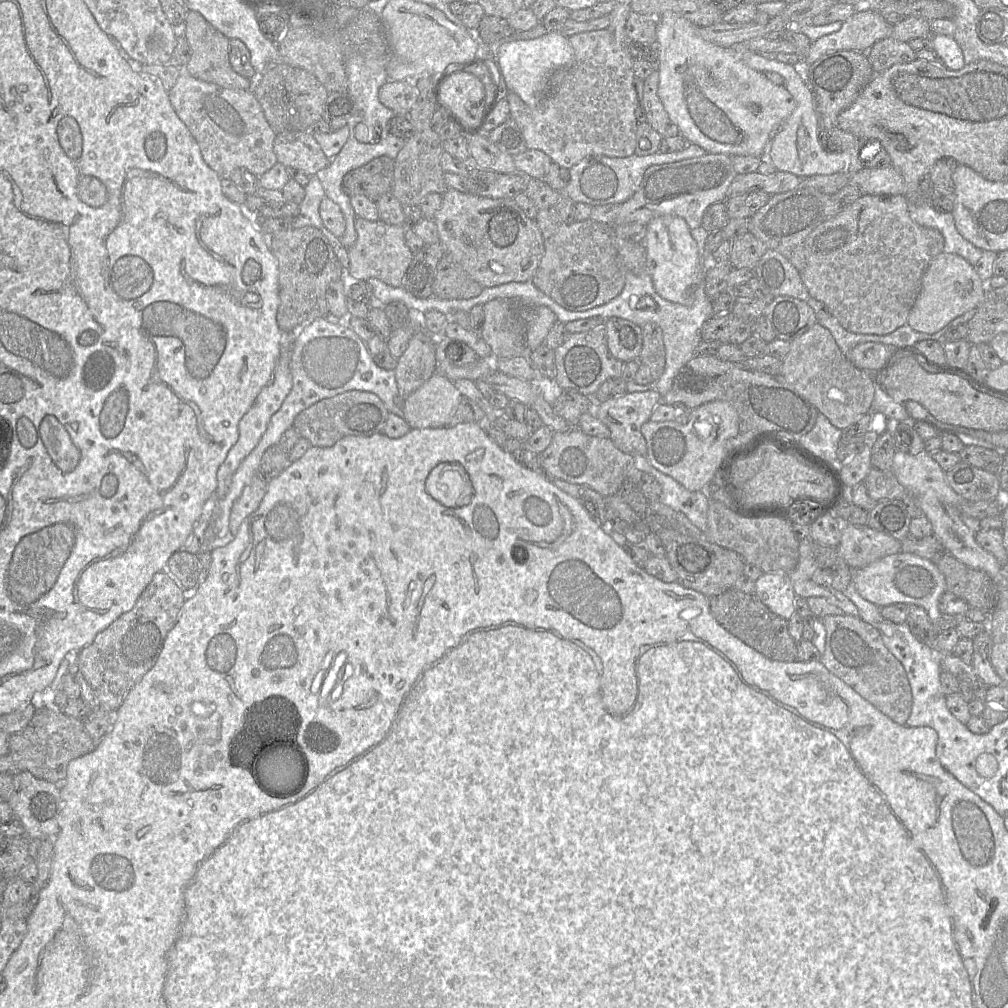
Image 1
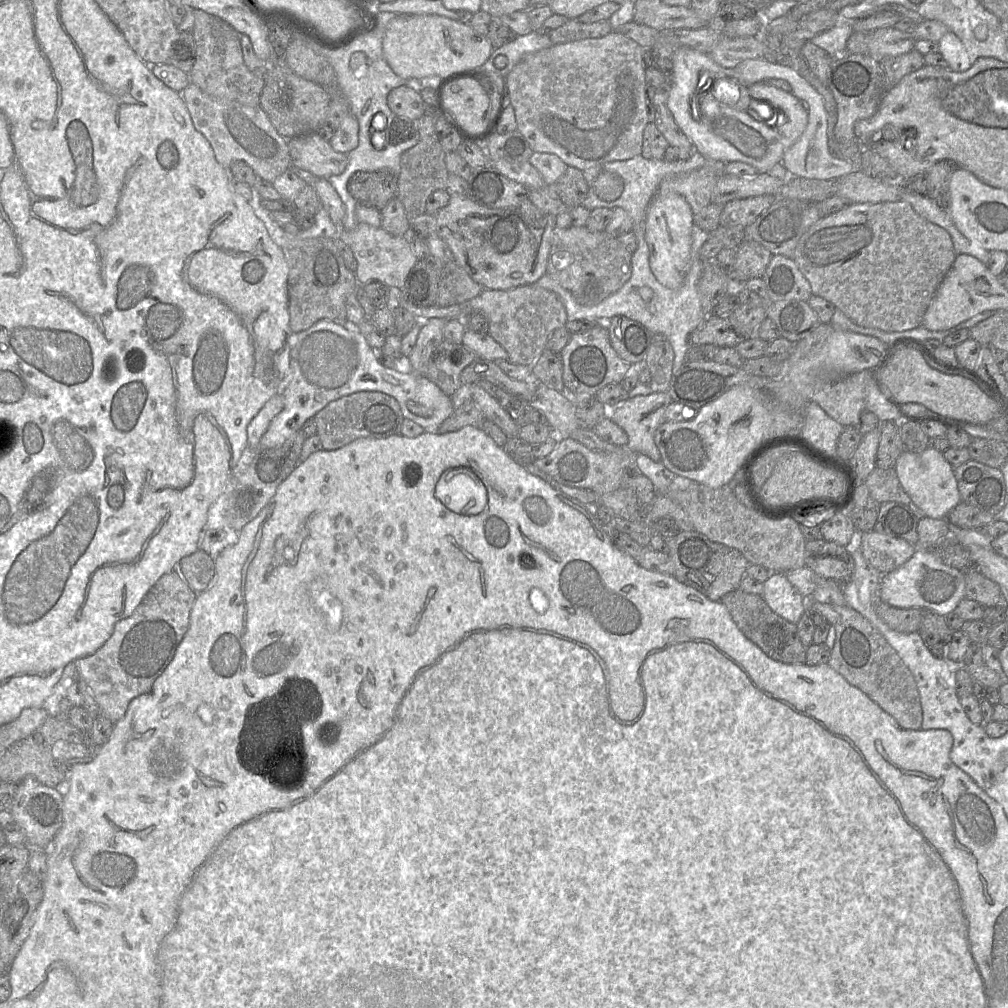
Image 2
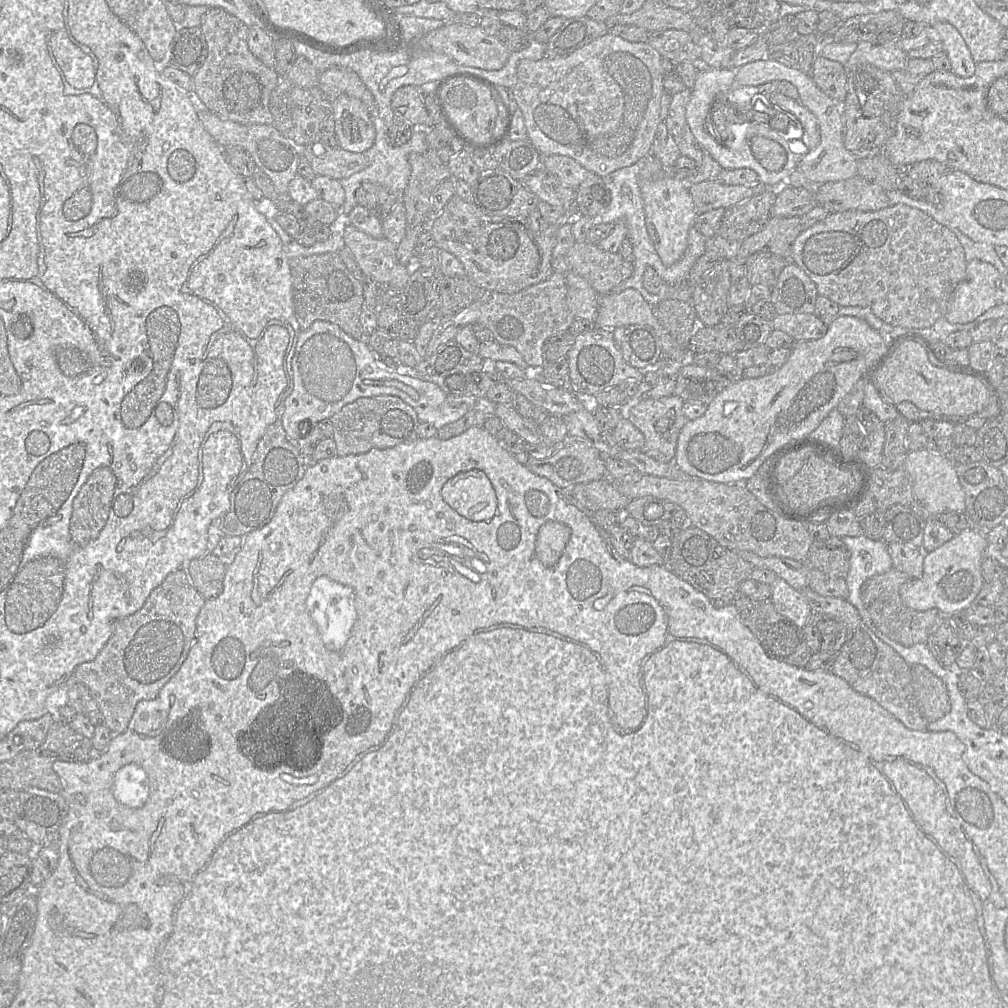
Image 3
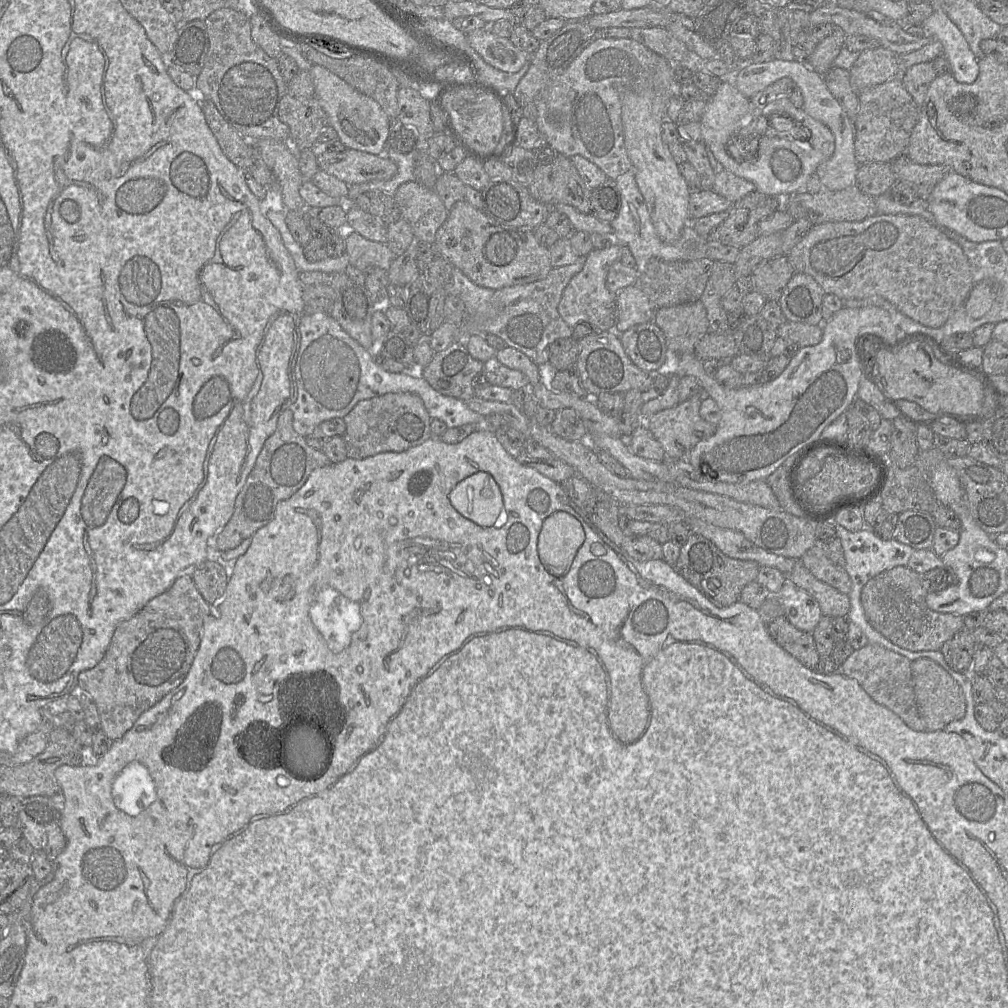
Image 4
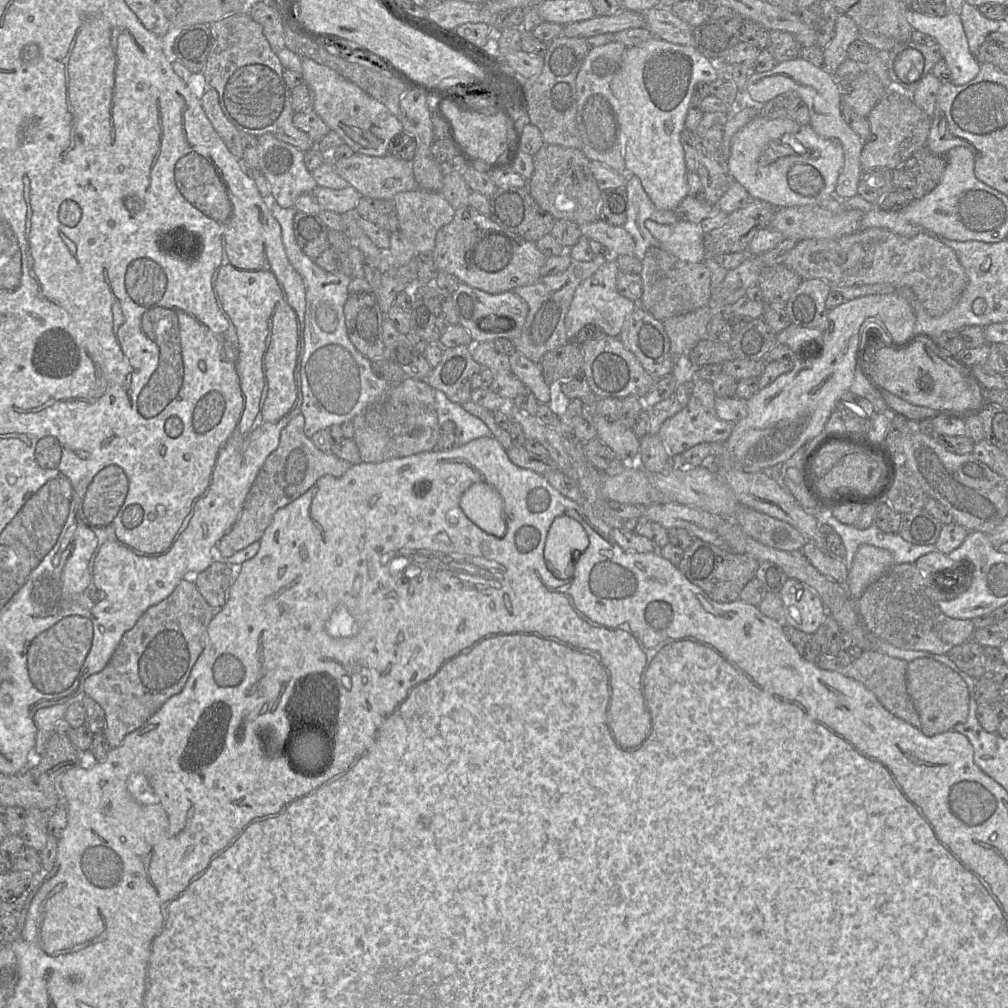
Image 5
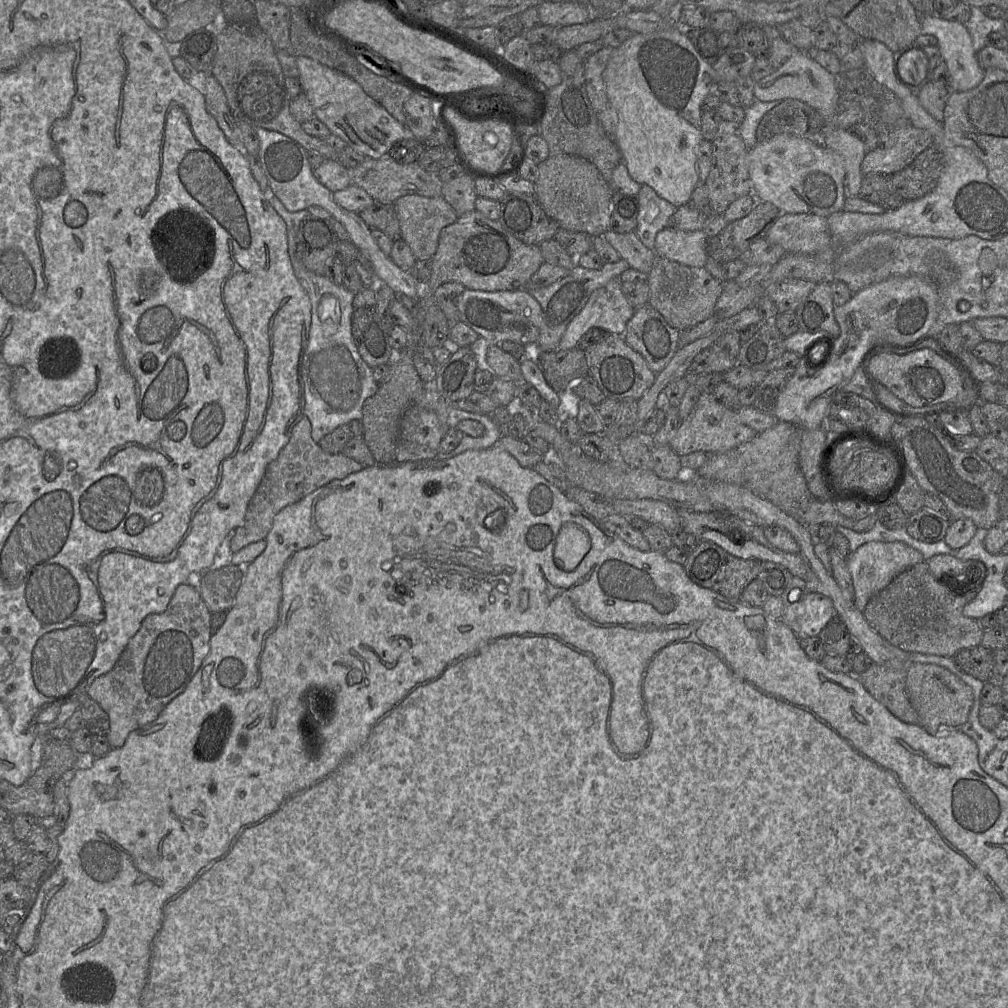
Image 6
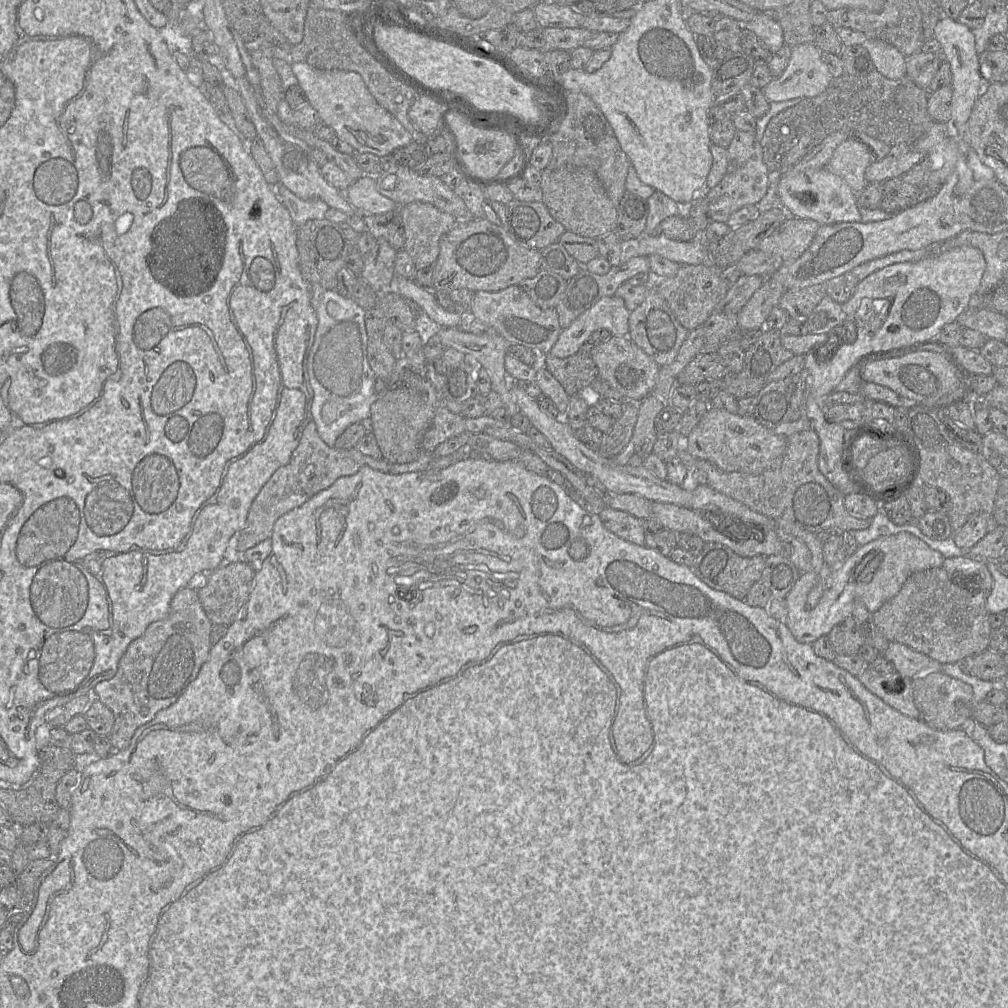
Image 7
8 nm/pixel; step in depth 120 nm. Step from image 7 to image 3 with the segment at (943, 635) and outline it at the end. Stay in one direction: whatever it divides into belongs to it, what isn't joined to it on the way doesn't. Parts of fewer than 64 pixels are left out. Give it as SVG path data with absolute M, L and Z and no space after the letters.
M894 568L872 577L861 587L861 599L873 624L891 640L906 646L926 643L940 621L946 617L937 609L915 611L906 607L900 598L900 588L911 578Z

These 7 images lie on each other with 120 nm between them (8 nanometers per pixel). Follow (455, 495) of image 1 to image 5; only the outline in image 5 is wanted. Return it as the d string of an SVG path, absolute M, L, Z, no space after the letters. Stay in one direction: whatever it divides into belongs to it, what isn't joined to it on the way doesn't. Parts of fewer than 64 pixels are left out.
M486 483L472 485L461 498L467 516L479 528L497 537L503 537L507 520L503 500L492 486Z

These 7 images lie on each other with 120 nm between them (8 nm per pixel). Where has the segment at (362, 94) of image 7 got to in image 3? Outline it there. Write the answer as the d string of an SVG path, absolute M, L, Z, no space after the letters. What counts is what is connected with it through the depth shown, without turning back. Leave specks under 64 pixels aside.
M341 94L331 102L338 146L354 153L364 153L375 141L375 127L370 109L359 99Z

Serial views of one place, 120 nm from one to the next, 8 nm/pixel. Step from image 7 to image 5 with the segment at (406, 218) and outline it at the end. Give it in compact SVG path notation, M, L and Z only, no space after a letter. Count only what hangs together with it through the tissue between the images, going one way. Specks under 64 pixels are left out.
M421 189L394 196L399 230L415 247L416 253L432 252L436 234L454 217L455 210L440 192Z

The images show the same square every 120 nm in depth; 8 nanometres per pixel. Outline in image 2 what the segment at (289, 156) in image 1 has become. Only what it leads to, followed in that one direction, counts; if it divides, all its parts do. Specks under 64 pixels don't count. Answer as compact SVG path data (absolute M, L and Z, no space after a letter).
M318 133L287 140L291 167L309 171L317 178L339 175L348 165L347 154L336 152Z

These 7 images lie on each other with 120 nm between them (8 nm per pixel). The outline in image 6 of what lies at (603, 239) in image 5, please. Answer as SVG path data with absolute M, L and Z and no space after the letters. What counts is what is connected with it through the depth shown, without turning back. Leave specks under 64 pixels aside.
M609 229L603 233L603 237L618 251L621 259L629 263L630 267L646 274L651 271L656 253L654 250L647 248L635 232L618 233Z

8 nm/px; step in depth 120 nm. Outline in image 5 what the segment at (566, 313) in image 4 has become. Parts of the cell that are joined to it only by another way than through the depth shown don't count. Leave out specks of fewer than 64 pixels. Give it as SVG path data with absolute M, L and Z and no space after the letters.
M607 259L592 276L577 287L565 317L568 341L572 341L579 330L586 325L596 325L605 335L619 337L624 321L639 303L629 300L618 292L616 286L618 272L615 259Z

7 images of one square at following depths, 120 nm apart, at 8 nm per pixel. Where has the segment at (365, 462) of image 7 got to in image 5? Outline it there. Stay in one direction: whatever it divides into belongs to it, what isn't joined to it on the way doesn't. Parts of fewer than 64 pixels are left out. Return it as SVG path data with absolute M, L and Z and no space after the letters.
M300 413L282 429L279 445L266 458L254 480L243 505L242 512L232 528L218 542L221 555L230 557L250 544L259 541L270 525L275 512L291 503L324 475L341 477L352 466L332 453L319 450L304 433L305 418Z

